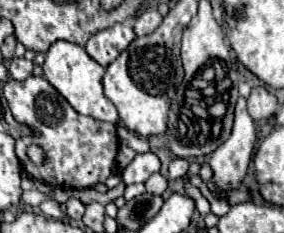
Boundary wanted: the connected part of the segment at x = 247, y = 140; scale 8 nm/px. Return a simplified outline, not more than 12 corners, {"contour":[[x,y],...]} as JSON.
{"contour":[[237,99],[231,137],[215,149],[209,189],[233,189],[253,157],[257,125]]}

